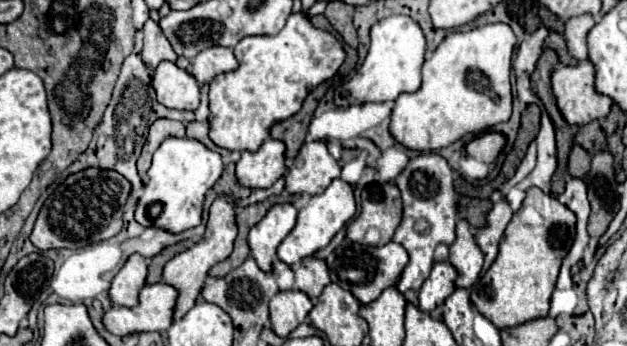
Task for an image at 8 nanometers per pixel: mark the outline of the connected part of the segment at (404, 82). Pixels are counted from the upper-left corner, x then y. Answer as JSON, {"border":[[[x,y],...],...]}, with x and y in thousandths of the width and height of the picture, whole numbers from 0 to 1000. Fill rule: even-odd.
{"border":[[[619,46],[616,58],[593,75],[590,116],[593,121],[587,139],[587,162],[581,168],[568,220],[536,260],[536,306],[552,312],[584,295],[625,295],[641,266],[657,272],[670,254],[670,197],[676,179],[679,116],[673,104],[670,75],[660,69],[660,58],[654,58],[651,46]]]}

